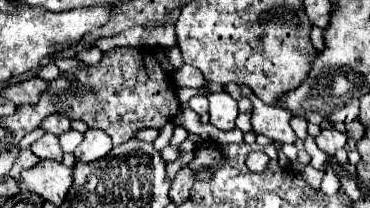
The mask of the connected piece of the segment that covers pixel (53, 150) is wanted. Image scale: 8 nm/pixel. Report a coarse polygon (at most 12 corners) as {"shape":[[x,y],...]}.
{"shape":[[44,133],[30,151],[40,159],[62,161],[56,135]]}

